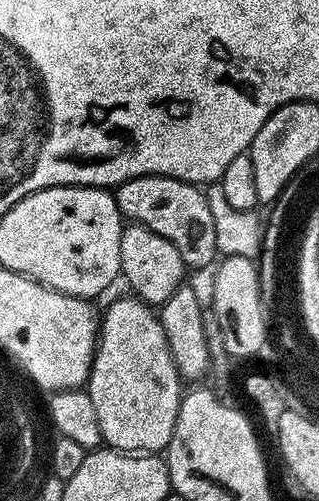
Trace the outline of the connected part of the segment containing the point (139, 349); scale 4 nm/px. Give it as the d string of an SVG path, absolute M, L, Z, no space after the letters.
M127 294L124 300L115 300L107 309L102 309L101 319L99 320L99 330L97 343L95 345L95 357L91 360L91 374L87 378L85 390L89 398L93 398L93 406L97 410L97 423L101 425L101 434L103 435L103 444L108 448L116 449L128 454L159 454L166 449L167 444L173 438L175 423L179 417L179 401L181 399L181 377L175 363L171 358L171 351L167 346L167 339L163 333L163 327L159 324L158 315L142 300L134 295Z

